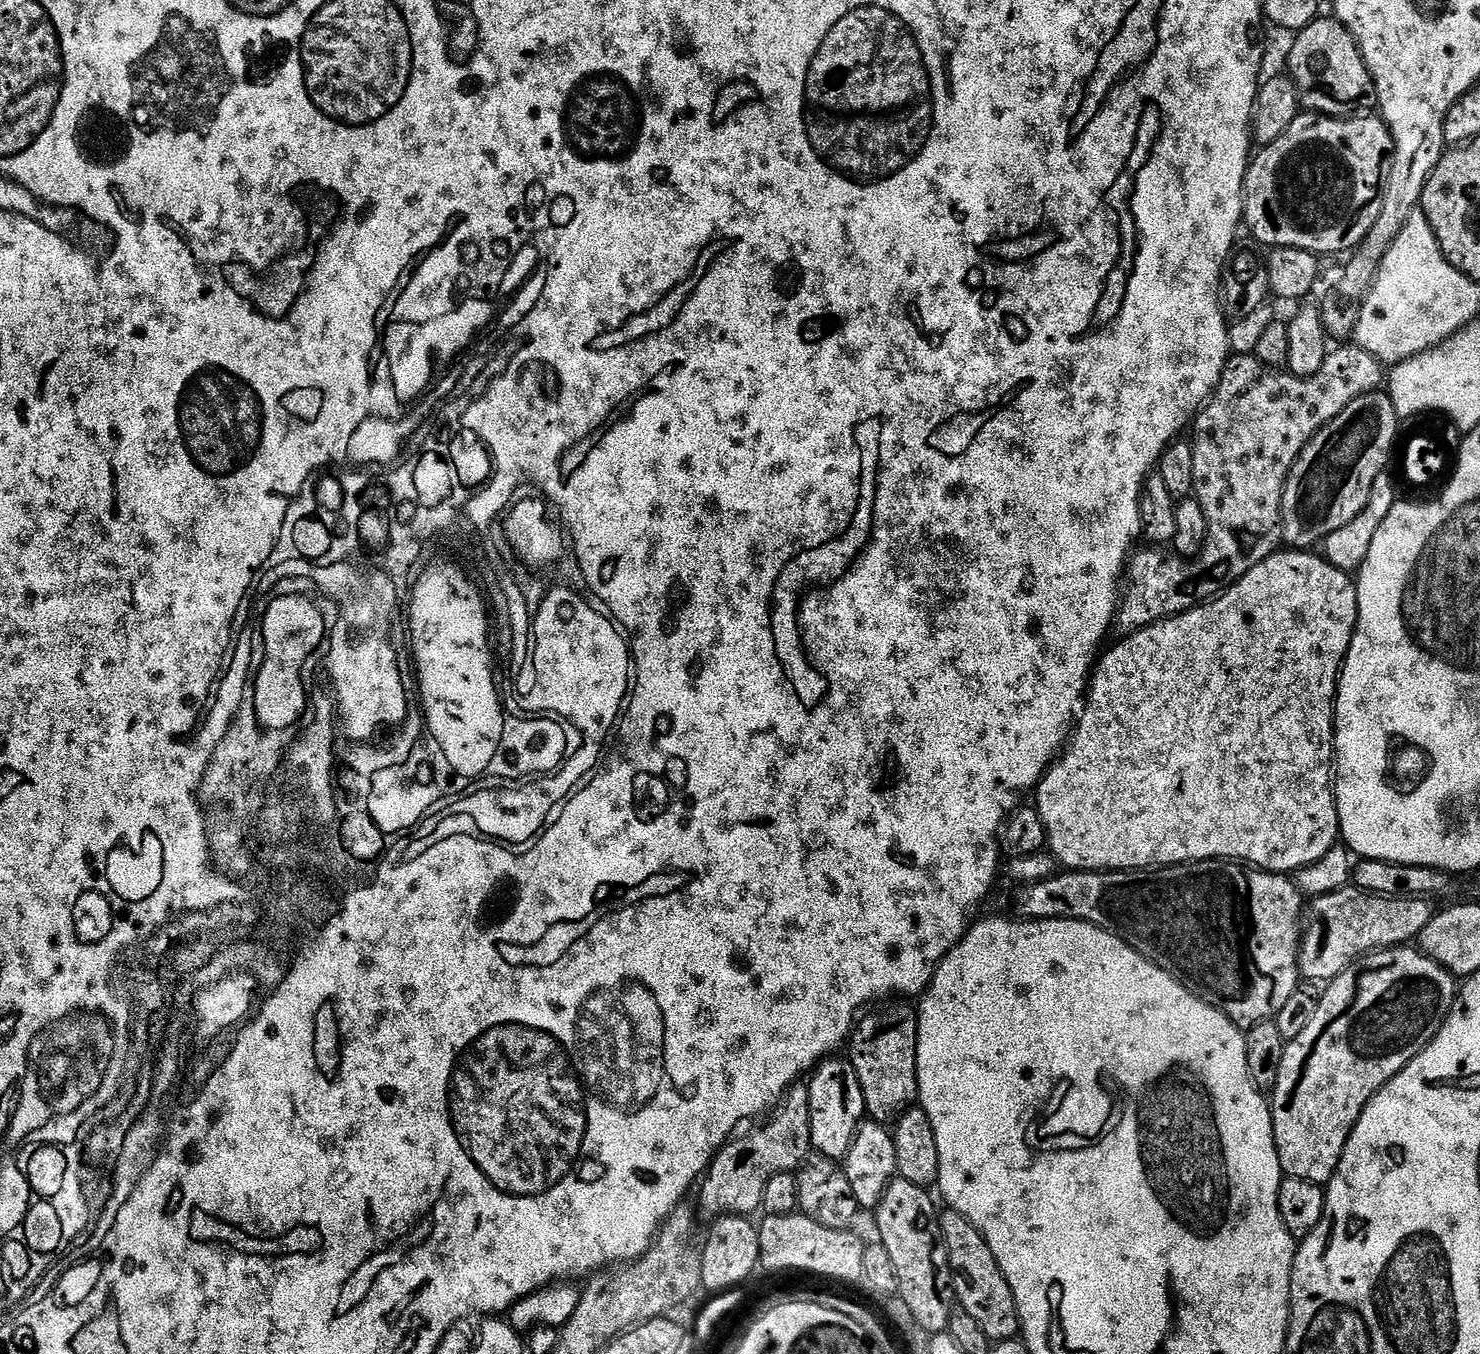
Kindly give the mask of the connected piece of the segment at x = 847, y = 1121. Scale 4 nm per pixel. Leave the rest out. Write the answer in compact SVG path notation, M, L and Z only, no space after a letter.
M828 1058L811 1073L812 1081L806 1084L808 1090L808 1109L810 1110L810 1130L812 1148L823 1159L843 1161L848 1155L856 1130L866 1116L862 1086L854 1070L851 1059L836 1060Z

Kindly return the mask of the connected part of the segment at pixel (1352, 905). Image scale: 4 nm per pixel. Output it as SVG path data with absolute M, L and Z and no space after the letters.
M1355 886L1317 897L1314 904L1312 922L1309 928L1307 925L1298 950L1297 969L1303 979L1321 984L1335 980L1364 955L1411 943L1432 917L1431 903L1425 897L1378 896Z

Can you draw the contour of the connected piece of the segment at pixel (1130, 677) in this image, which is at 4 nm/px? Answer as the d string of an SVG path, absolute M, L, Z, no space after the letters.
M1277 550L1228 589L1225 596L1217 595L1201 603L1198 609L1141 627L1141 632L1126 637L1099 657L1070 747L1059 757L1058 763L1044 773L1034 792L1034 807L1044 824L1047 847L1065 869L1159 870L1173 864L1218 860L1243 862L1265 872L1296 874L1318 863L1337 846L1341 839L1340 819L1330 765L1334 760L1336 685L1356 632L1358 598L1353 577L1329 564L1323 555L1308 550Z

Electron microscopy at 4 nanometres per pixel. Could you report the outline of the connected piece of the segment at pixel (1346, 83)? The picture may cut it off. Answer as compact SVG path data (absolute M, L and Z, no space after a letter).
M1317 18L1312 24L1296 32L1296 41L1293 52L1287 59L1287 67L1302 97L1303 107L1320 114L1339 117L1341 114L1351 113L1348 112L1352 108L1351 102L1339 100L1338 97L1332 96L1332 92L1368 98L1375 97L1376 94L1376 84L1362 58L1356 39L1348 33L1348 27L1335 18Z

